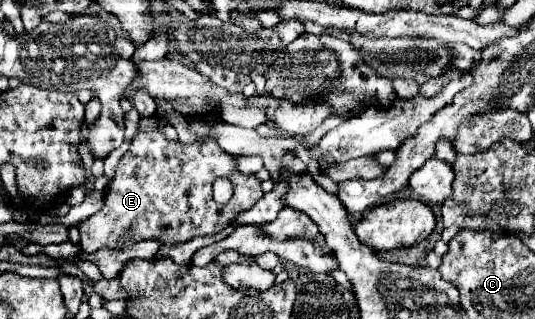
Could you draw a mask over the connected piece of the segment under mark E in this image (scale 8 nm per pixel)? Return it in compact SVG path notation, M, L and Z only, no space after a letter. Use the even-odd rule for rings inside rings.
M159 129L139 131L131 143L129 153L125 153L117 165L113 181L105 189L105 205L91 219L85 219L79 225L81 231L81 247L85 253L95 253L103 247L107 249L125 249L145 239L163 239L169 245L189 241L197 235L213 235L229 225L237 213L253 207L257 199L261 199L261 181L255 175L245 175L237 169L237 157L225 153L213 135L205 135L195 143L183 145L179 141L169 141ZM219 177L227 177L233 183L231 201L221 207L213 201L211 187Z

